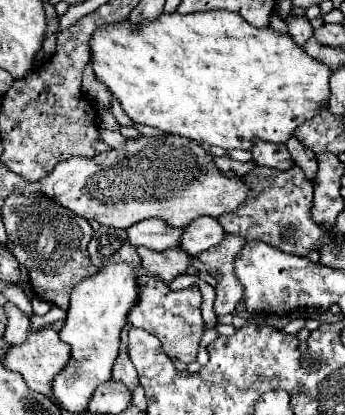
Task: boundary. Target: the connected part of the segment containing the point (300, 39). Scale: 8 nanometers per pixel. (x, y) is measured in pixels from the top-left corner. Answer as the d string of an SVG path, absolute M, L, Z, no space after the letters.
M290 16L286 22L288 22L288 32L290 32L290 36L294 38L294 42L298 46L302 46L308 38L312 38L314 30L312 30L308 18L304 18L304 16Z

